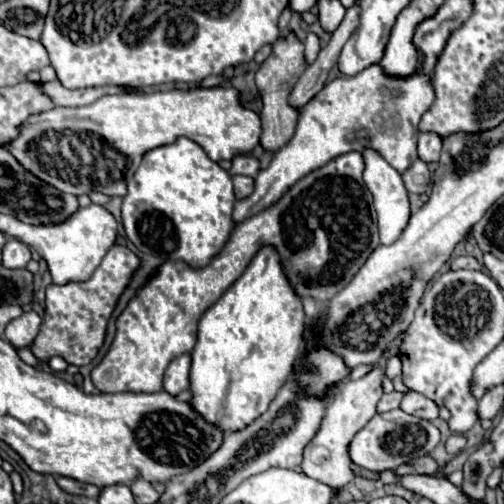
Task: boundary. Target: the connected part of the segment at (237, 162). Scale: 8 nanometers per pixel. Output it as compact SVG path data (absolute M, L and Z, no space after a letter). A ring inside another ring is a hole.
M238 154L232 162L232 168L230 168L230 174L244 174L244 176L256 176L260 170L260 162L256 156L250 156L250 154Z

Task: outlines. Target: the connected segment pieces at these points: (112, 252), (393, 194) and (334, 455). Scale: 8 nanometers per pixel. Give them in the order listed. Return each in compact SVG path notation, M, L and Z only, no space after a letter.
M114 244L102 258L100 266L94 270L90 280L50 284L46 288L46 308L38 336L28 346L36 356L38 364L44 366L52 356L62 356L68 364L86 366L96 356L104 344L110 314L114 312L118 298L130 284L132 274L138 270L140 258L126 246Z
M362 150L364 154L364 162L366 162L366 170L364 170L364 182L368 186L368 190L374 196L374 208L378 214L378 232L380 232L380 242L382 244L392 244L400 238L400 234L404 232L408 220L410 220L410 202L408 202L408 190L400 178L400 174L384 160L380 158L380 154L376 154L374 150Z
M376 364L376 368L368 376L364 376L360 380L348 380L334 394L334 398L328 402L324 420L322 420L316 436L304 448L302 472L308 478L314 478L314 480L330 486L334 492L338 492L348 482L352 482L354 472L350 468L352 460L348 456L348 444L370 422L370 418L376 414L376 404L382 396L382 386L380 386L382 376L384 376L384 368L382 368L382 364Z

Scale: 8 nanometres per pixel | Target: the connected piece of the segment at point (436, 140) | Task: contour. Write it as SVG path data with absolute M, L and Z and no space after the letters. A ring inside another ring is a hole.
M420 132L418 156L424 162L436 162L436 158L440 158L440 150L442 150L442 138L436 132Z

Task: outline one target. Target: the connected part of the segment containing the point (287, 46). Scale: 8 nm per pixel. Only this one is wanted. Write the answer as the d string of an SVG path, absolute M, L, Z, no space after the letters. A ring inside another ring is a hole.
M290 32L272 44L272 54L260 64L260 70L256 72L256 86L262 92L262 104L264 104L260 144L270 152L276 152L280 146L284 146L284 142L288 142L288 138L292 138L292 130L296 128L298 110L292 110L288 106L288 94L292 86L296 84L296 80L300 78L304 68L306 68L304 44L298 40L294 32Z

